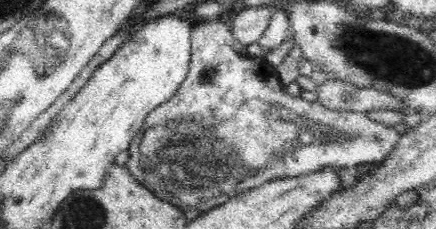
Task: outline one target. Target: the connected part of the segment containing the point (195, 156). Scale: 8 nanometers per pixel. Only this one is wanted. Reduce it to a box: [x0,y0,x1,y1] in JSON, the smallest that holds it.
[126,20,402,213]

